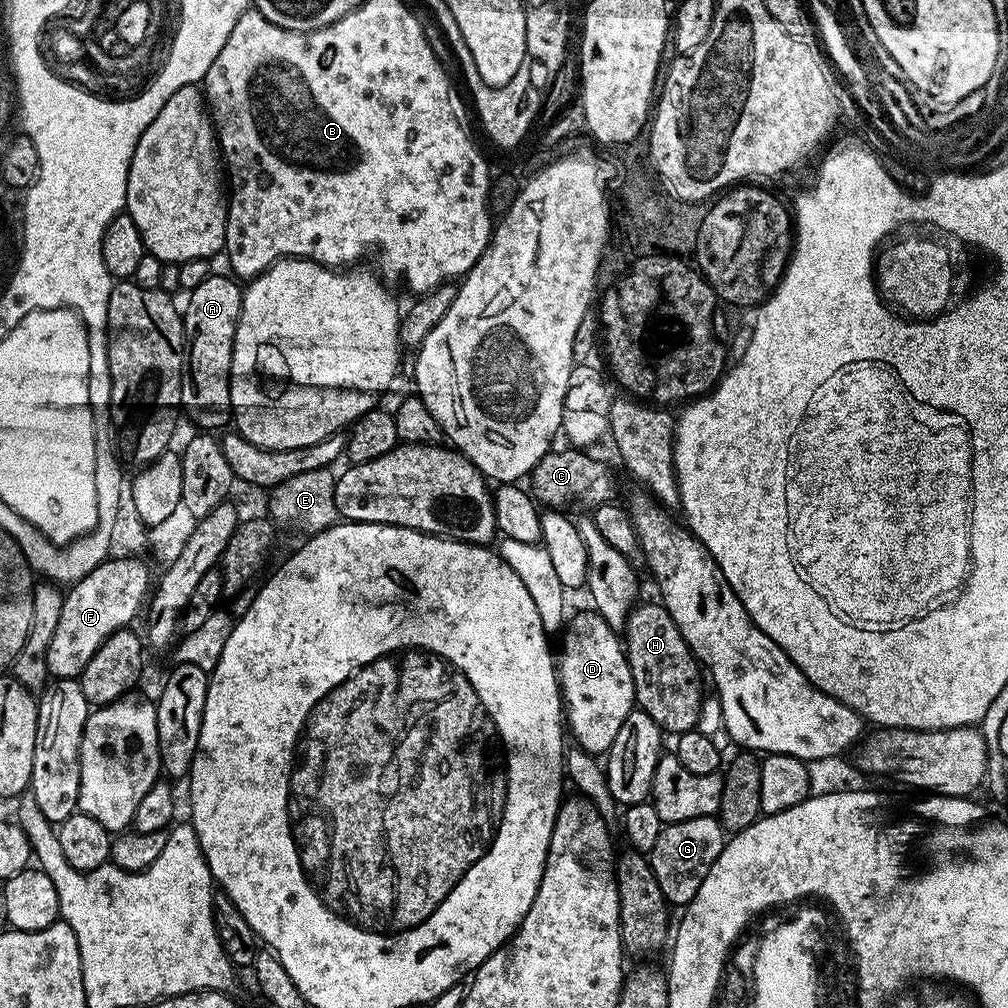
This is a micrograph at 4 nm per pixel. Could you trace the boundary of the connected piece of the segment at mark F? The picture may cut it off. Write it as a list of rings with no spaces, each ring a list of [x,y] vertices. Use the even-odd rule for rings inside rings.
[[[137,557],[106,558],[97,568],[75,581],[70,590],[63,593],[58,626],[50,640],[46,662],[53,677],[61,680],[78,678],[86,670],[90,658],[110,638],[110,634],[129,627],[136,615],[141,615],[150,596],[148,568]]]

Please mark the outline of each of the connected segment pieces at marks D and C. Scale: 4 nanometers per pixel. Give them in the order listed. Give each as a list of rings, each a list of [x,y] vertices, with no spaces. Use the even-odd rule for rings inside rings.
[[[595,610],[580,612],[567,621],[562,633],[564,641],[558,648],[558,679],[562,693],[562,708],[566,713],[566,728],[574,739],[575,747],[593,754],[607,754],[614,738],[618,738],[618,730],[622,730],[622,722],[626,722],[626,714],[634,711],[636,695],[634,694],[634,678],[630,678],[628,657],[624,655],[621,637]]]
[[[567,450],[547,452],[538,462],[538,466],[530,473],[530,491],[537,501],[548,510],[564,510],[567,504],[577,500],[585,504],[588,510],[598,507],[599,504],[613,503],[616,492],[616,480],[612,472],[596,456],[588,456],[584,450]]]

